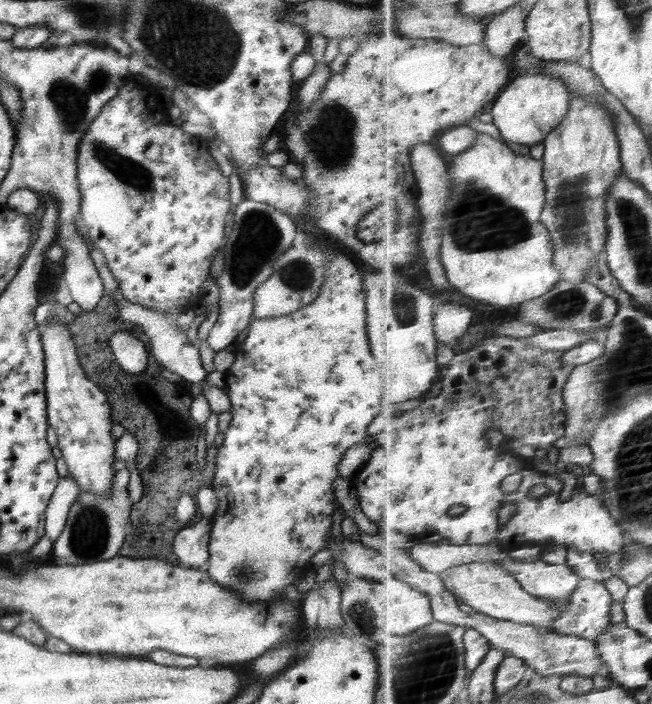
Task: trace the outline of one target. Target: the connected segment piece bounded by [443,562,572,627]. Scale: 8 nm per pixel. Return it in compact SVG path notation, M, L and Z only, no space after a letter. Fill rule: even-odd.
M480 562L462 565L443 573L443 580L448 590L460 597L477 612L496 617L500 620L512 620L522 624L549 626L564 614L572 602L572 597L564 601L550 601L536 596L524 589L523 585L498 562Z

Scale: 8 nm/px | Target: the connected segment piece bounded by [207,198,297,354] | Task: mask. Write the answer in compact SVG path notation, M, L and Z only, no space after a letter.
M242 199L232 214L232 232L225 238L223 253L224 267L220 278L215 279L220 292L218 319L208 333L207 343L215 354L230 347L238 334L253 319L253 297L256 288L268 280L274 272L274 262L292 246L296 237L296 228L290 215L252 200Z

